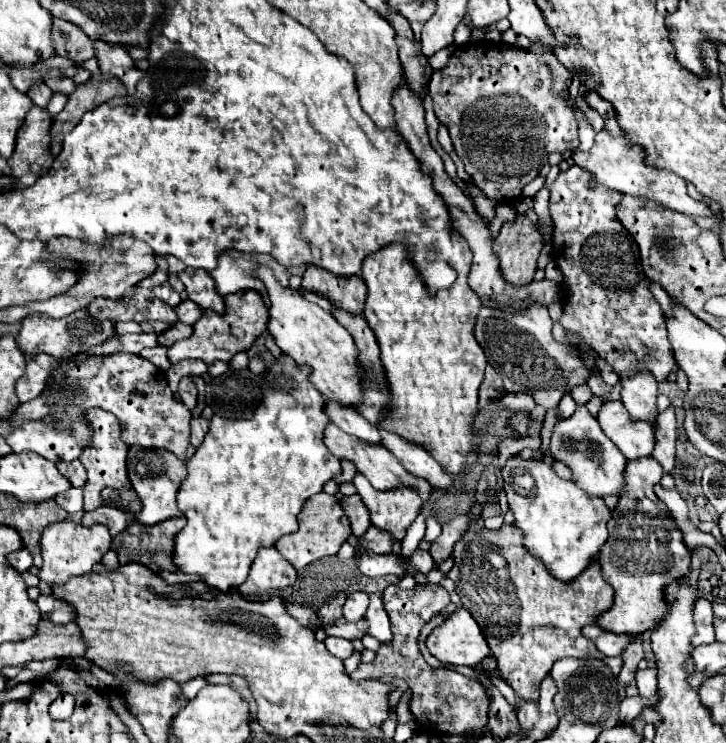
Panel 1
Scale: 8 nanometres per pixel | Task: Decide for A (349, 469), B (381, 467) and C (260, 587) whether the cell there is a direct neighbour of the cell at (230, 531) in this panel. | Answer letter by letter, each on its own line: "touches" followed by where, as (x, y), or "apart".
A: touches (341, 470)
B: touches (326, 445)
C: touches (252, 563)

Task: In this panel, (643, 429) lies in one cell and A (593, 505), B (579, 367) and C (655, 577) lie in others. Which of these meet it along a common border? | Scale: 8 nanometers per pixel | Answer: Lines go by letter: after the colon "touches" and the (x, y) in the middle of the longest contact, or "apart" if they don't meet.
A: apart
B: apart
C: touches (639, 458)

